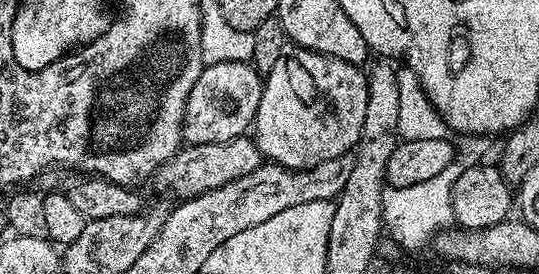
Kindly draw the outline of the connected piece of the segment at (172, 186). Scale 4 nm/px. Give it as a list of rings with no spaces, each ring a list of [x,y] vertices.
[[[243,136],[241,138],[233,138],[227,142],[220,144],[200,144],[199,146],[183,145],[178,153],[174,154],[152,175],[152,183],[159,190],[159,195],[170,196],[166,194],[175,194],[175,199],[185,200],[195,198],[204,192],[212,192],[216,188],[220,188],[224,184],[228,184],[232,180],[240,180],[240,176],[248,176],[248,172],[256,172],[256,168],[263,165],[264,155],[258,149],[258,143],[253,137]]]

